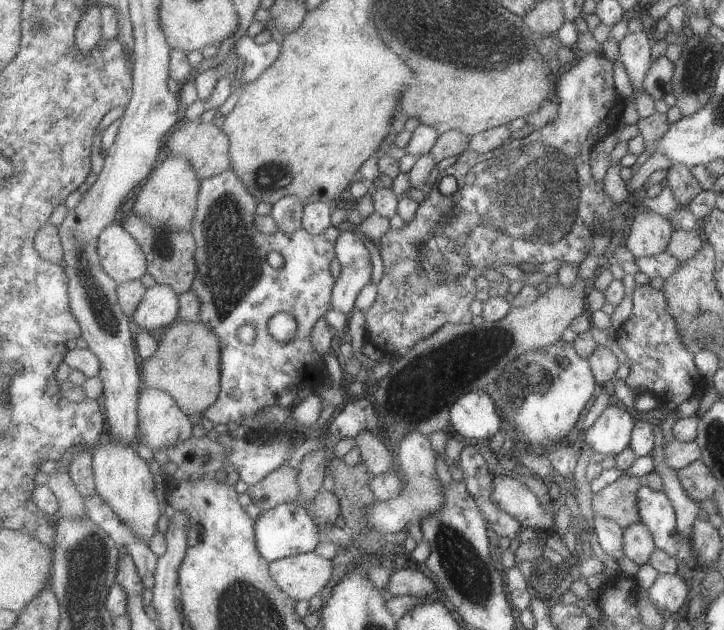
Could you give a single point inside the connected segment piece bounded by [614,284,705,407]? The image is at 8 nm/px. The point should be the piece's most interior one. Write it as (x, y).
(659, 362)

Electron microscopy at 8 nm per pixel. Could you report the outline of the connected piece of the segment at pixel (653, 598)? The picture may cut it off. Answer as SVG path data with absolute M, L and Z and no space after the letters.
M658 574L653 584L647 588L648 600L655 610L666 610L673 614L687 598L687 586L684 580L675 574Z

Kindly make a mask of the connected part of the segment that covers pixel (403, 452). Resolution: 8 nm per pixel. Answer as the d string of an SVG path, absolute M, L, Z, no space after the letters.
M409 432L397 449L397 466L402 470L403 491L398 498L391 501L381 501L373 504L367 510L367 522L375 528L381 528L390 536L407 530L410 525L421 524L421 520L427 520L427 516L435 516L441 508L447 506L447 494L443 492L443 485L437 476L435 459L438 455L431 440L423 436L421 432Z

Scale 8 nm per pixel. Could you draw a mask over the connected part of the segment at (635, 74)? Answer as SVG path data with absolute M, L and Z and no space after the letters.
M628 32L618 42L619 61L623 65L633 91L641 88L643 78L652 64L653 56L650 48L653 45L651 38L645 32Z

